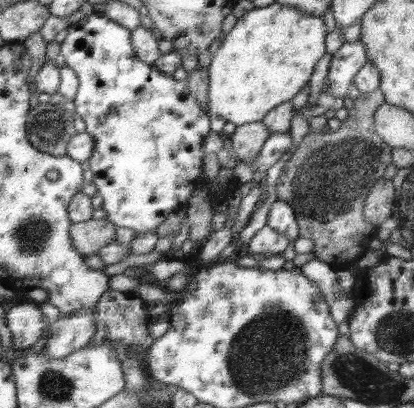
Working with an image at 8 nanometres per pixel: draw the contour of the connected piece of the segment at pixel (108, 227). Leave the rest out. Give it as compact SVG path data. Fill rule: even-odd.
M107 216L102 219L91 219L75 223L72 237L76 247L86 255L99 254L102 248L117 240L119 225L110 221Z

